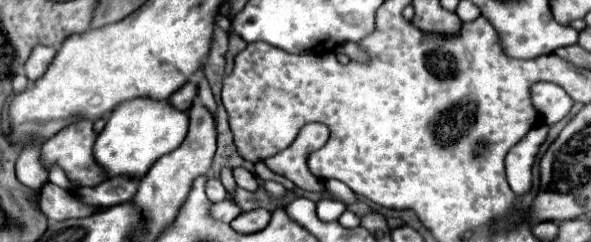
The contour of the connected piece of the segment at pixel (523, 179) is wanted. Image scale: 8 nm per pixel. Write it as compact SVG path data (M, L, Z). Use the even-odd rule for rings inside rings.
M548 124L534 128L534 132L530 132L526 140L520 140L520 144L516 144L516 148L506 156L508 184L516 195L523 195L532 188L532 164L548 136L548 130Z

